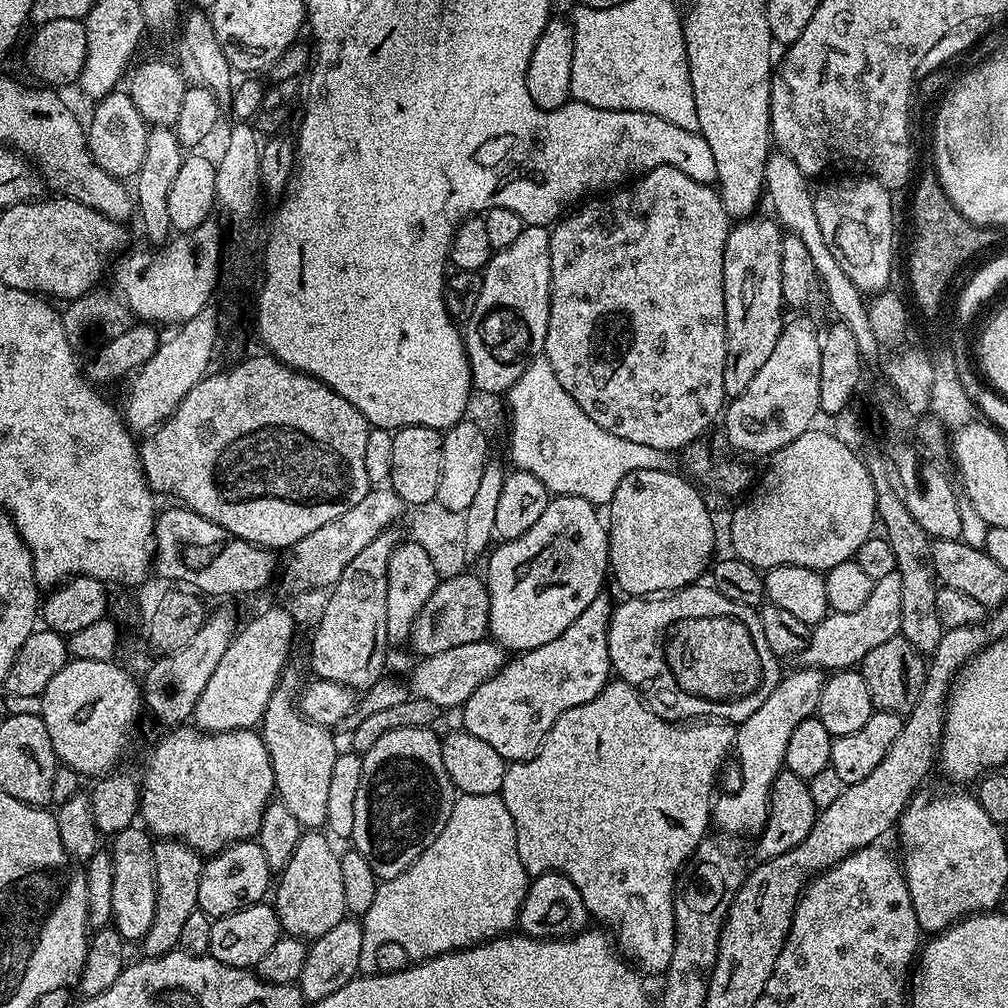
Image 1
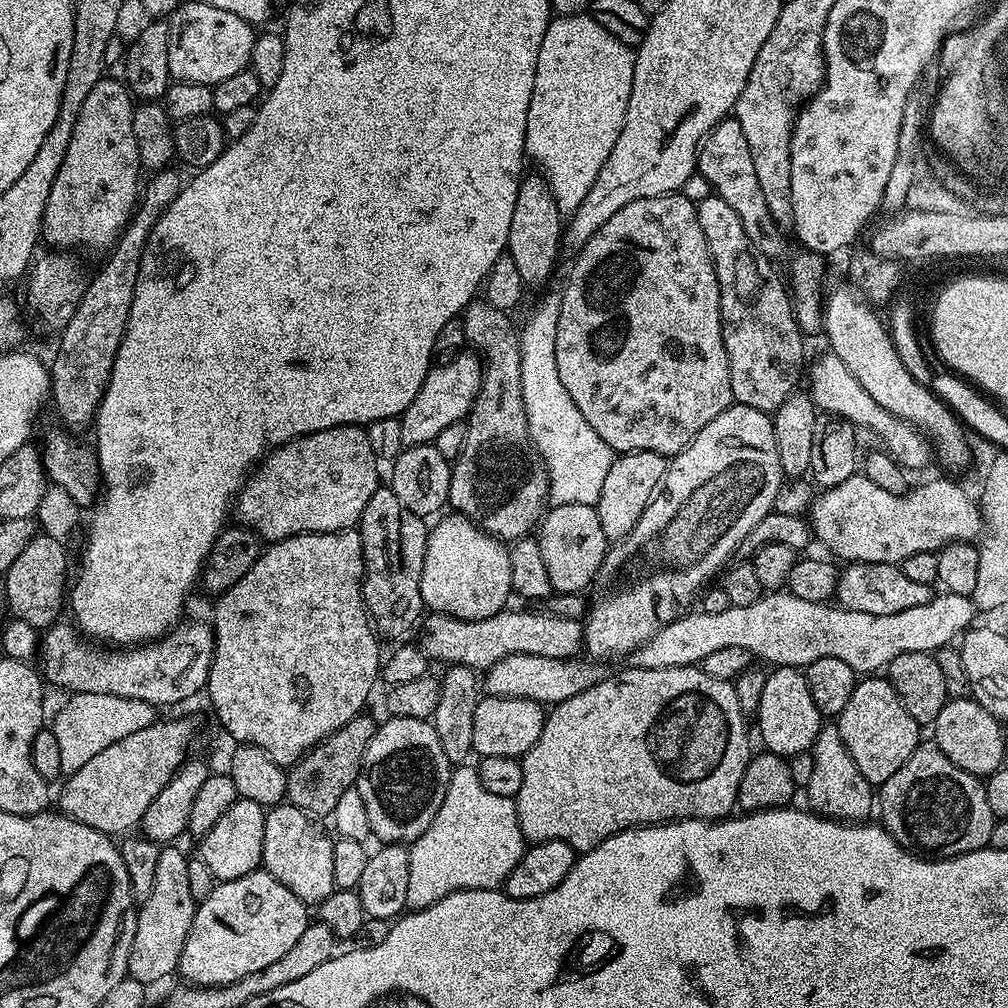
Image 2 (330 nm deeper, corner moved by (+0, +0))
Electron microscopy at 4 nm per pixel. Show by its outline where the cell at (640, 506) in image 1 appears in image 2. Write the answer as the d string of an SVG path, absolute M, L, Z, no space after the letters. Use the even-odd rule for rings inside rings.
M626 452L615 457L595 504L598 522L602 522L602 534L606 534L608 541L625 540L630 530L638 526L638 518L642 518L646 506L661 487L668 466L669 461L657 452Z

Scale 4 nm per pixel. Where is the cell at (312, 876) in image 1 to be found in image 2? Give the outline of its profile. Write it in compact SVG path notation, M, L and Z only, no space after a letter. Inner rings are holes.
M281 802L267 809L264 817L266 834L262 838L262 868L269 872L290 894L309 906L320 905L330 893L337 891L334 882L333 837L324 833L323 823L292 804Z

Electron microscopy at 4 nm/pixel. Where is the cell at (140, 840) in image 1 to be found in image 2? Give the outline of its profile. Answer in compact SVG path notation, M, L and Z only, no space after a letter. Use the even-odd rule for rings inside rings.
M176 846L161 847L158 854L158 867L154 874L154 890L150 898L146 898L134 916L132 929L132 949L128 959L128 976L152 986L159 980L175 973L180 966L182 950L186 946L186 938L190 934L190 926L194 922L198 901L190 894L190 882L186 871L189 857L183 856Z

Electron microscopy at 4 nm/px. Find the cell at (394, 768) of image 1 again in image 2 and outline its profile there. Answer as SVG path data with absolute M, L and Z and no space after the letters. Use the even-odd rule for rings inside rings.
M392 716L385 724L376 729L374 738L364 751L360 777L356 779L355 788L362 794L362 802L366 806L366 815L370 818L370 830L375 839L380 839L381 845L403 844L411 845L434 822L434 814L438 814L438 806L446 798L448 780L452 776L452 768L442 743L438 740L433 725L428 720L418 718L402 718Z

